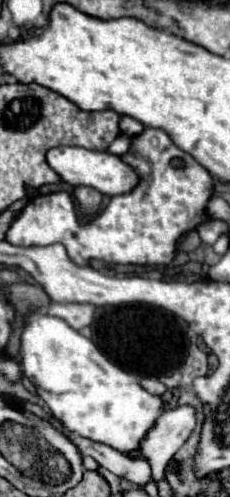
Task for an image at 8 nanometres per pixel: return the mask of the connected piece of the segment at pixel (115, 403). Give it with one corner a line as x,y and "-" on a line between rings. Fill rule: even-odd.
44,312
32,314
22,332
22,370
36,386
38,396
50,408
52,418
58,418
66,430
78,434
82,438
90,438
92,442
102,442
128,458
136,458
134,452
140,450
142,438
154,428
154,422
164,412
164,402
160,396
146,392
140,380
134,374
126,374
122,368
114,366
90,338
82,336
74,328
70,328
64,320
48,316

